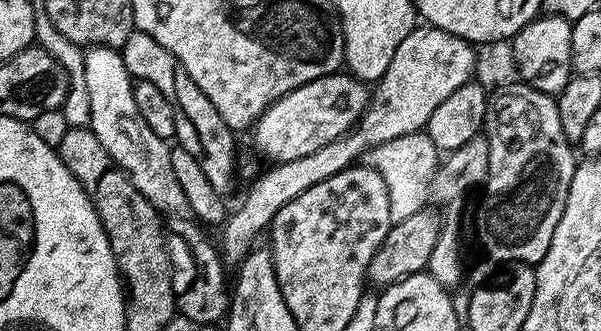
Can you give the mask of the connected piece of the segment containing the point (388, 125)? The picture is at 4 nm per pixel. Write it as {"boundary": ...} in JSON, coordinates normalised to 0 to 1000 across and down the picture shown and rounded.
{"boundary":[[[714,73],[691,76],[679,109],[672,109],[666,145],[652,166],[646,218],[629,239],[619,272],[616,314],[602,341],[594,381],[572,411],[552,423],[539,447],[526,447],[519,471],[499,471],[499,483],[479,483],[451,498],[416,562],[409,601],[396,625],[381,637],[366,686],[368,725],[363,725],[366,776],[383,810],[394,807],[428,746],[426,725],[436,695],[454,671],[459,640],[473,628],[499,580],[512,580],[526,556],[559,532],[567,514],[581,514],[607,468],[609,456],[659,423],[659,411],[697,402],[712,375],[719,338],[759,278],[759,266],[775,257],[790,233],[790,142],[752,97],[739,97]]]}

